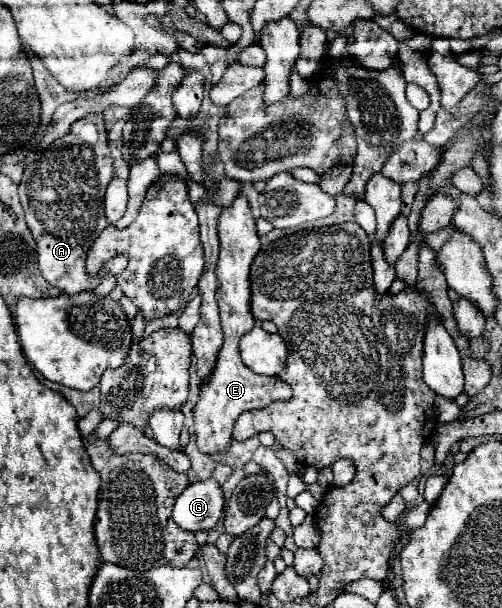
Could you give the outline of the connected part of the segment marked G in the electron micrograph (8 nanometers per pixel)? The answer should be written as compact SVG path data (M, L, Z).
M214 480L190 484L174 504L174 522L188 530L212 530L224 512L224 494Z

